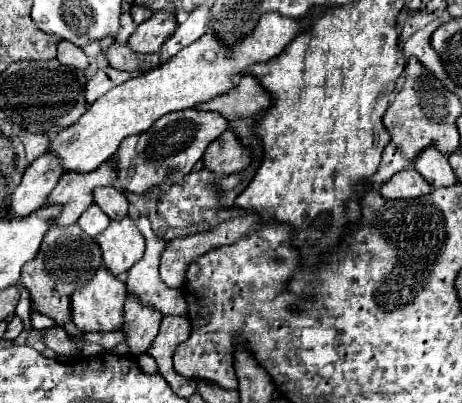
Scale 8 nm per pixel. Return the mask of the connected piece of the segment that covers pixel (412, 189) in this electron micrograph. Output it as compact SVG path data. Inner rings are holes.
M402 170L380 186L380 194L390 200L420 198L430 192L430 184L416 170Z

